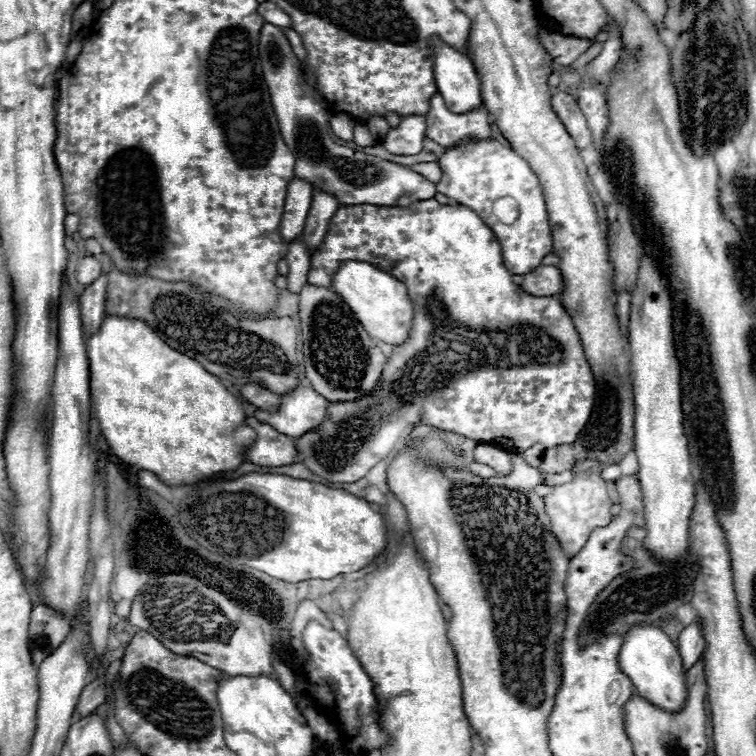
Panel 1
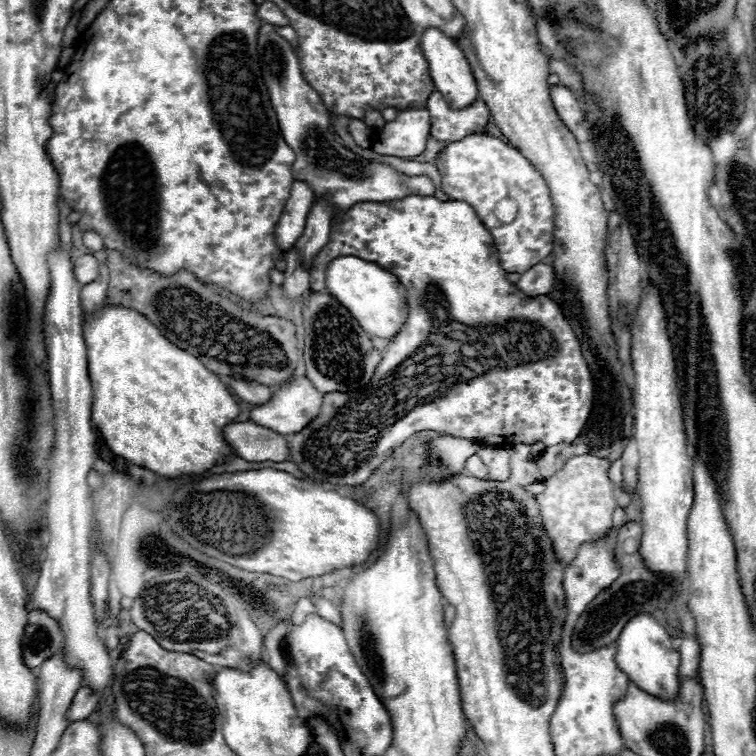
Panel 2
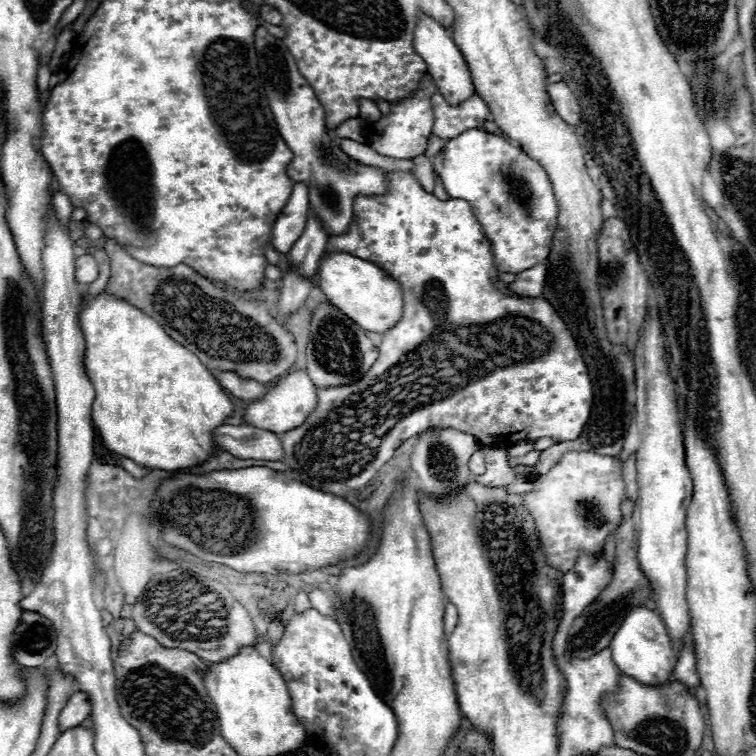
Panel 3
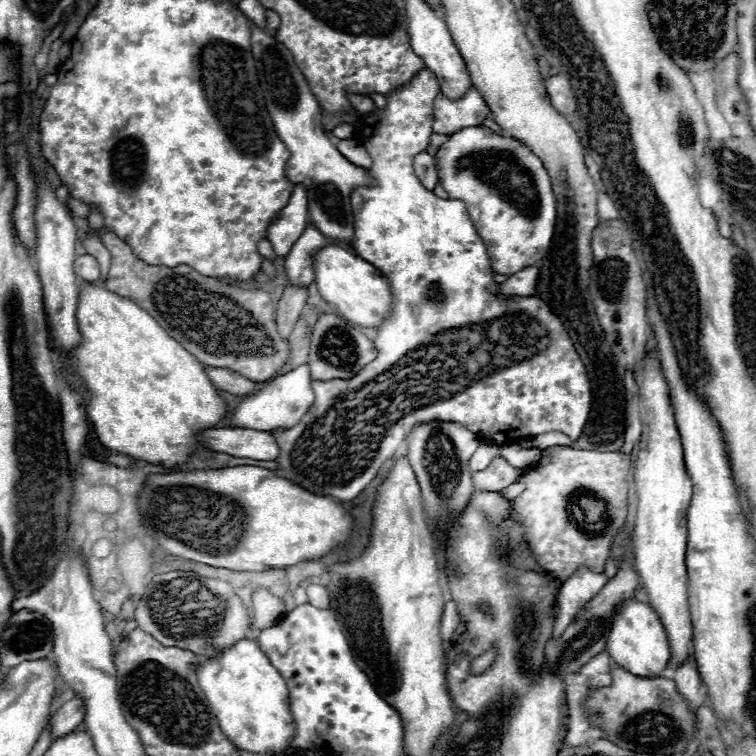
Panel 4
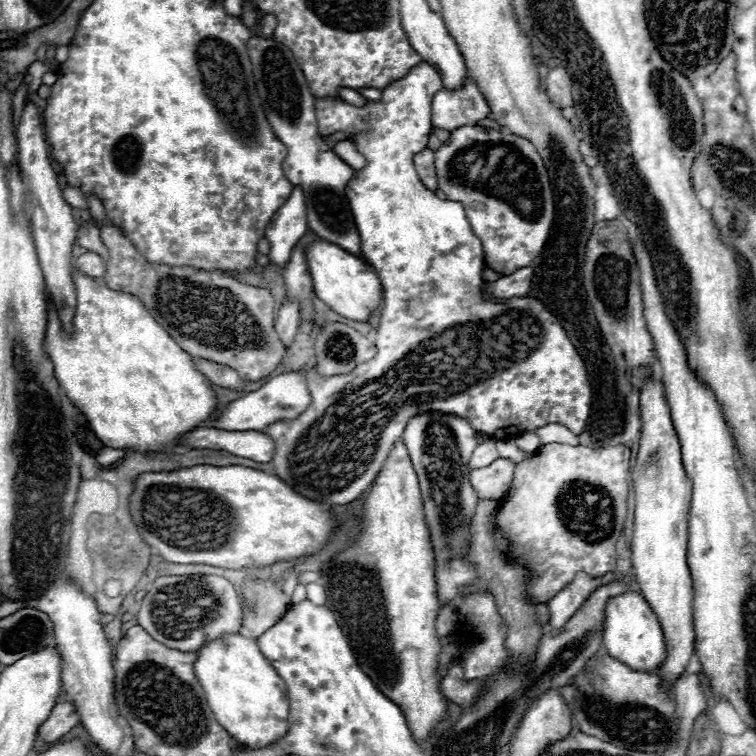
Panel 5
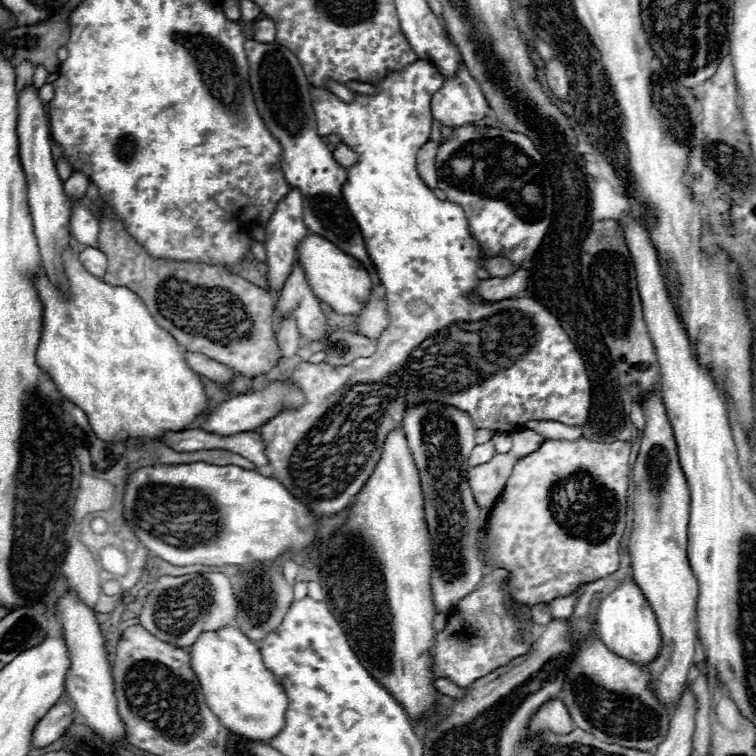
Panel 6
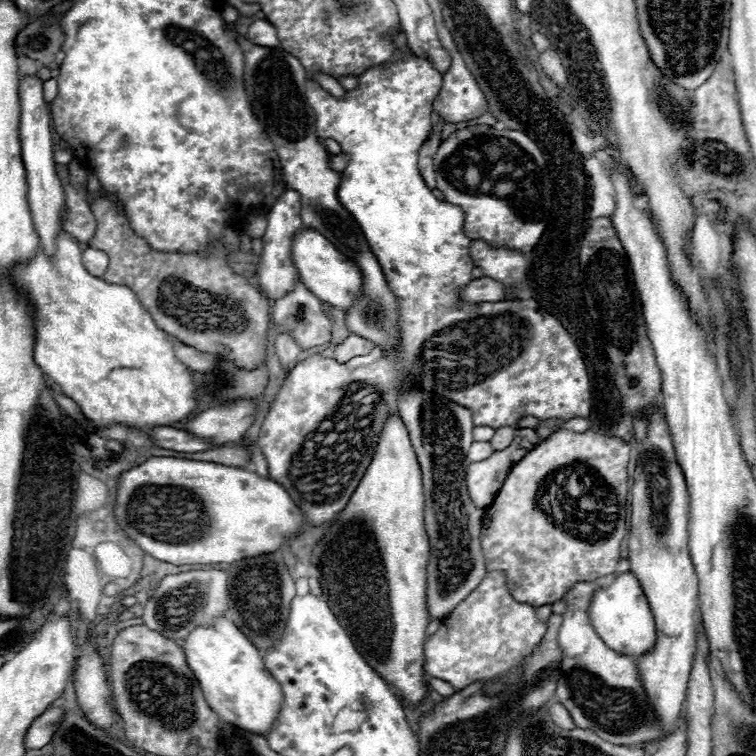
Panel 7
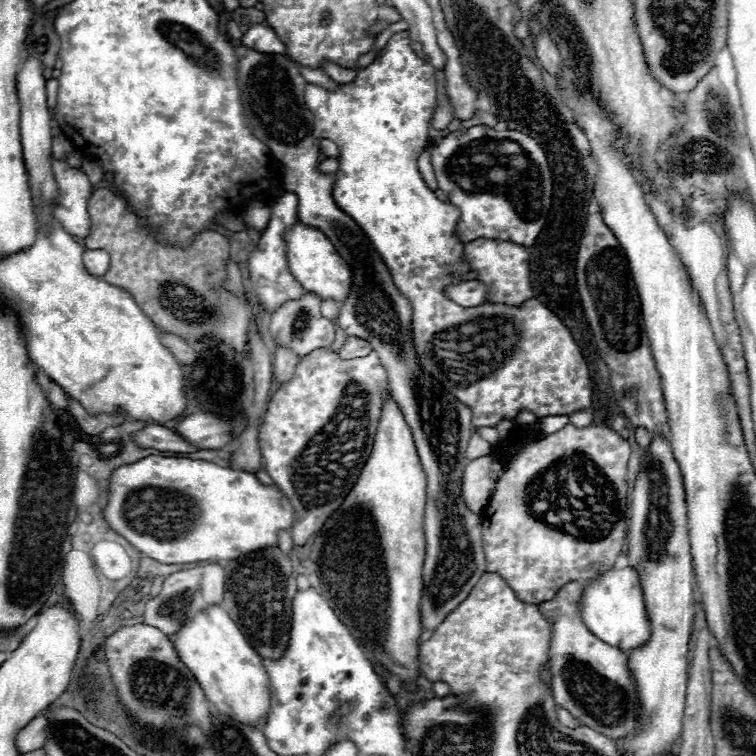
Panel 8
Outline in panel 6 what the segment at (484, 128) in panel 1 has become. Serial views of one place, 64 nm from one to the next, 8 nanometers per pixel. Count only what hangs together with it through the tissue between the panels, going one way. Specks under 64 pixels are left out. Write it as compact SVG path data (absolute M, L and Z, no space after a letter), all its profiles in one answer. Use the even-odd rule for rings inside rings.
M460 64L456 74L446 78L444 86L432 96L432 114L438 122L452 128L476 122L490 114L478 82L464 64Z

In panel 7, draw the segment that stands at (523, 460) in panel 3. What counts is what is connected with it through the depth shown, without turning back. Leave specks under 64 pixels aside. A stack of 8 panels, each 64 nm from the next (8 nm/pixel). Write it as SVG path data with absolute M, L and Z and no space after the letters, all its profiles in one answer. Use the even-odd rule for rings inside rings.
M502 426L502 428L496 430L496 434L494 434L494 438L490 440L490 444L492 444L496 450L506 450L506 448L512 444L512 440L514 440L514 432L516 432L516 428L512 428L512 426Z

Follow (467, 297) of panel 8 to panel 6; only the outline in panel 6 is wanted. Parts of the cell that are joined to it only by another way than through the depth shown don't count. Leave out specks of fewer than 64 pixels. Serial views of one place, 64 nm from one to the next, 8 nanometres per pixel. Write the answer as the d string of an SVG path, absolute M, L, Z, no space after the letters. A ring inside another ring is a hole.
M518 270L508 278L480 280L478 286L472 290L472 294L488 302L498 302L498 300L514 298L518 292L526 290L526 284L528 284L528 270Z

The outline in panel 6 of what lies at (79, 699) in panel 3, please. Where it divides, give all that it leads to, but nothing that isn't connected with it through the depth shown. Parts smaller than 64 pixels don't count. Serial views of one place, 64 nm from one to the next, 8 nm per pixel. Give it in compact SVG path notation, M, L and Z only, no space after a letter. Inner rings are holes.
M68 704L52 706L32 732L32 748L44 748L62 736L62 730L72 722L72 708Z

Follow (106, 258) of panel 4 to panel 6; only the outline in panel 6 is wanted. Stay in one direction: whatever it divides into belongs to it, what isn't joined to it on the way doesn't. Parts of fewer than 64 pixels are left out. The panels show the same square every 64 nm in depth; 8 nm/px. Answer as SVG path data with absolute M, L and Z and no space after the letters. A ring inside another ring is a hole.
M70 198L72 202L72 214L70 214L70 234L86 244L86 246L96 246L98 238L98 218L82 204L82 200Z

